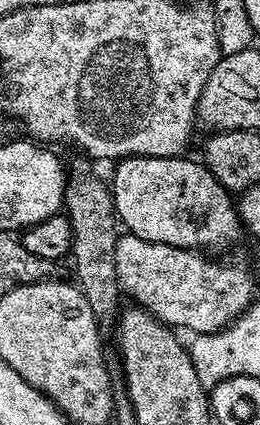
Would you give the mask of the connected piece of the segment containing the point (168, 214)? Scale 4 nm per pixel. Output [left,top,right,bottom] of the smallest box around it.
[112,156,244,250]

